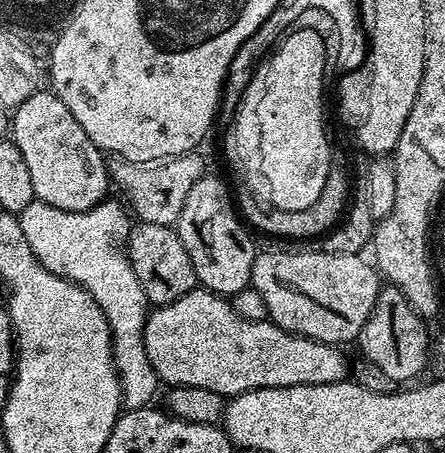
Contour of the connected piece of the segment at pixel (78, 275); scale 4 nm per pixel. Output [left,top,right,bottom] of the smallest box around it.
[18,197,161,409]

